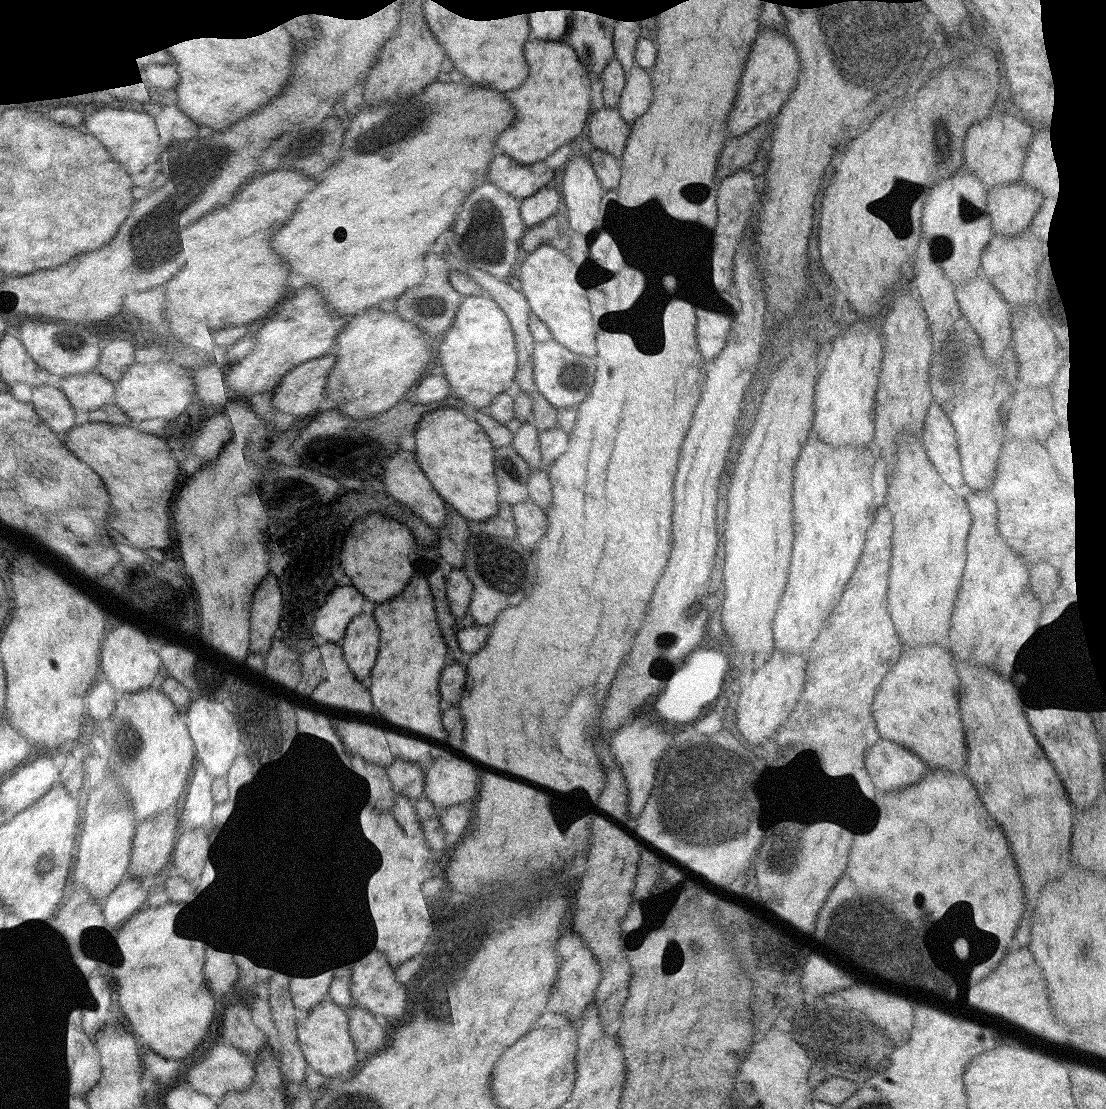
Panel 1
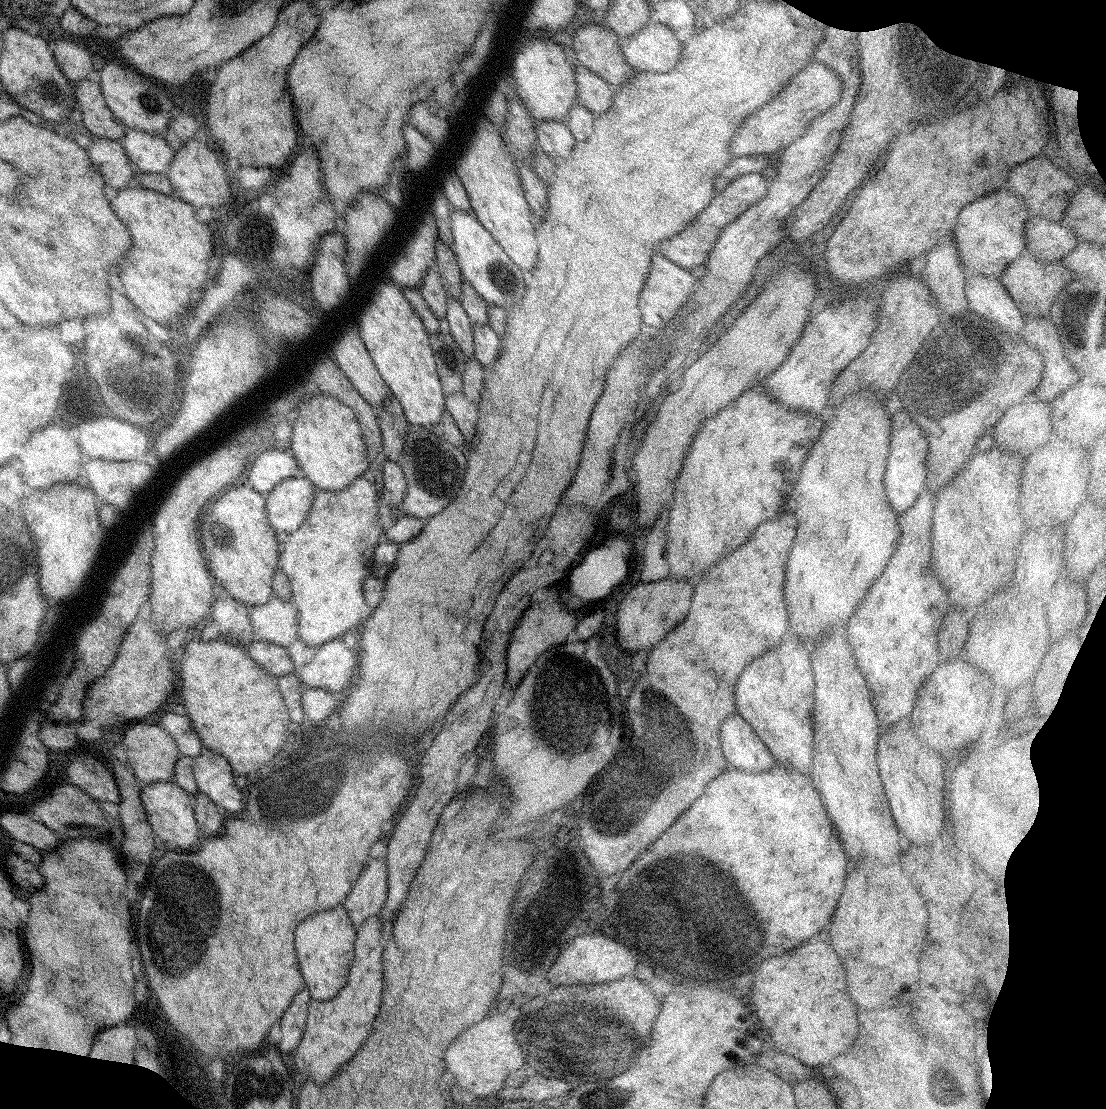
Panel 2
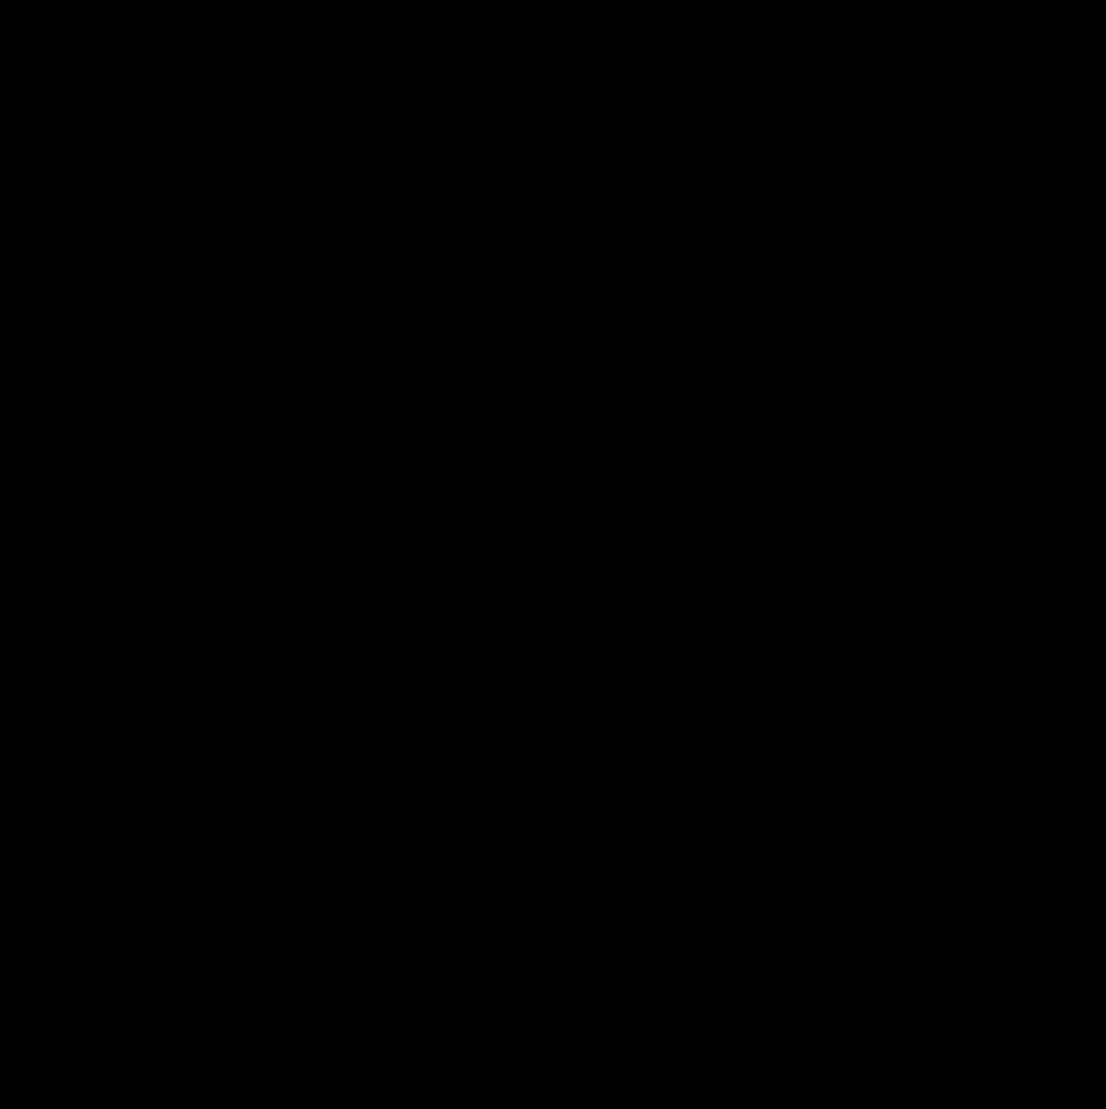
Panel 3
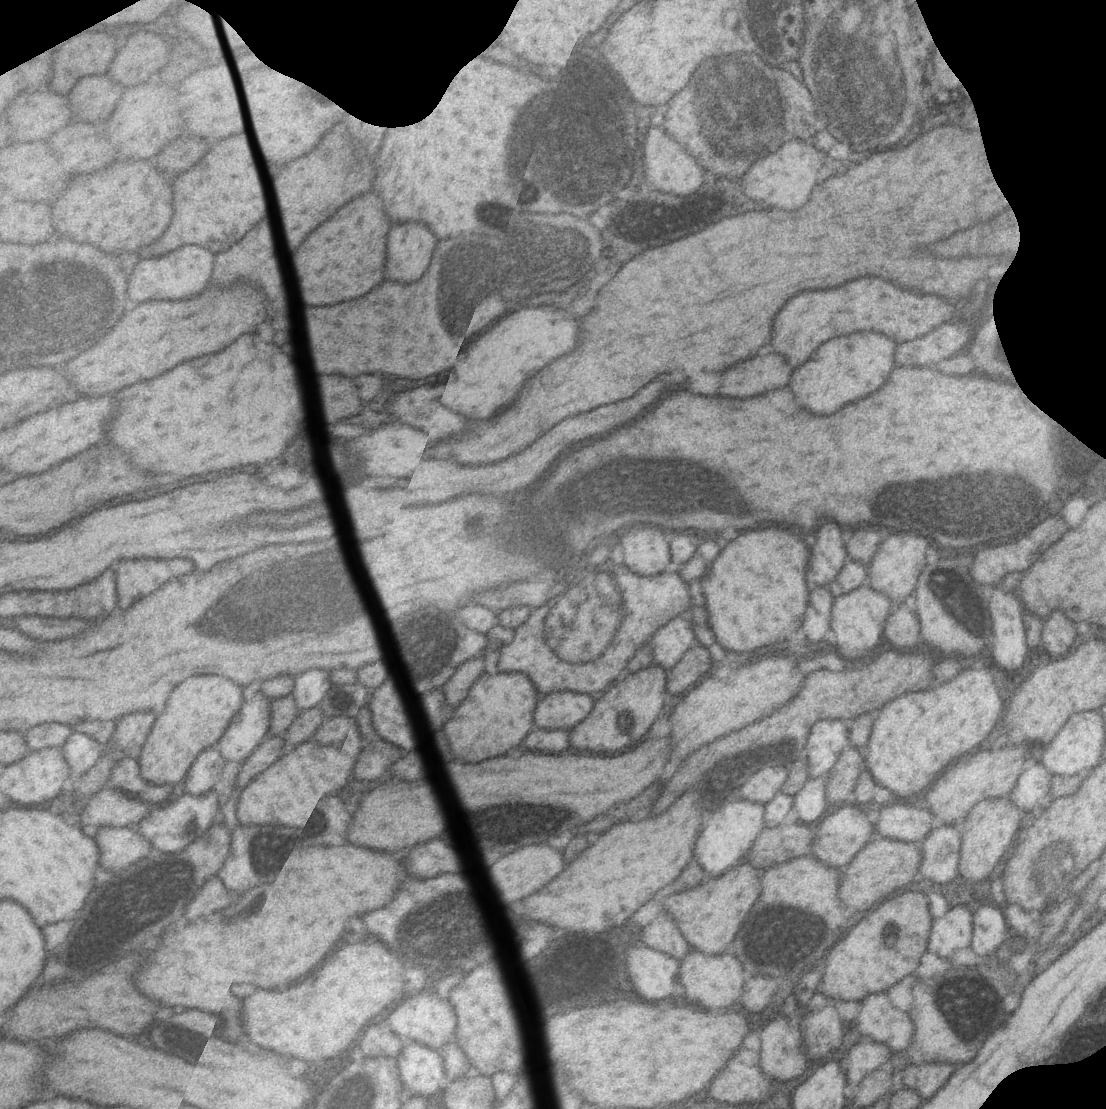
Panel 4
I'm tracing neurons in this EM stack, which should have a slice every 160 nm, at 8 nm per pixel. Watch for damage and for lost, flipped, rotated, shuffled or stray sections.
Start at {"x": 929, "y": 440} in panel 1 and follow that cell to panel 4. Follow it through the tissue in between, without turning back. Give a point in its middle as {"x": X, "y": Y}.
{"x": 183, "y": 273}

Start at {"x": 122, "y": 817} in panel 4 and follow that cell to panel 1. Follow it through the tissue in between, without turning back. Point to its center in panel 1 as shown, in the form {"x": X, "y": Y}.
{"x": 545, "y": 204}

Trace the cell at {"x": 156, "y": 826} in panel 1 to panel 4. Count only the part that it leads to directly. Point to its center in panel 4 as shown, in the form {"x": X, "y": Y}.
{"x": 776, "y": 844}

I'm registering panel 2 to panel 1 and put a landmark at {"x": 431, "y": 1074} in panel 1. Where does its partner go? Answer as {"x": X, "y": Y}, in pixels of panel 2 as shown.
{"x": 247, "y": 878}

